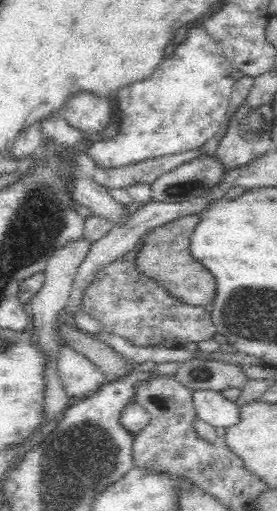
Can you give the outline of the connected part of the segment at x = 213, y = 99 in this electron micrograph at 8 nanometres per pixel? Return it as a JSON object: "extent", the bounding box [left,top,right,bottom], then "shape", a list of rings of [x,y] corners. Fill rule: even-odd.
{"extent":[86,28,235,169],"shape":[[[201,28],[187,32],[187,40],[175,50],[173,56],[165,58],[159,70],[145,82],[137,82],[131,86],[119,89],[117,94],[120,108],[120,127],[116,136],[108,139],[102,138],[88,144],[86,153],[97,162],[99,169],[112,169],[118,166],[127,166],[141,160],[177,154],[202,146],[217,134],[219,126],[227,114],[235,78],[231,76],[232,64],[221,54],[221,49],[210,34]]]}

